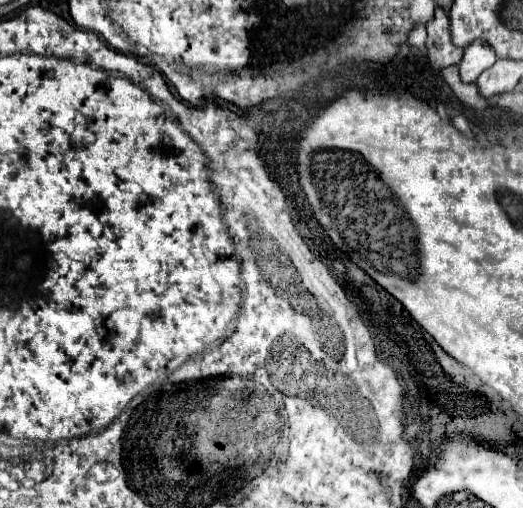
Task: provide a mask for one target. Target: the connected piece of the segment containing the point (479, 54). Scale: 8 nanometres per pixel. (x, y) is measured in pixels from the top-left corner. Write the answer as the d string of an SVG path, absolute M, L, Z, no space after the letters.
M471 43L471 47L465 49L459 67L459 75L463 83L475 83L475 79L489 69L495 63L495 51L491 51L491 47L487 47L485 43Z

